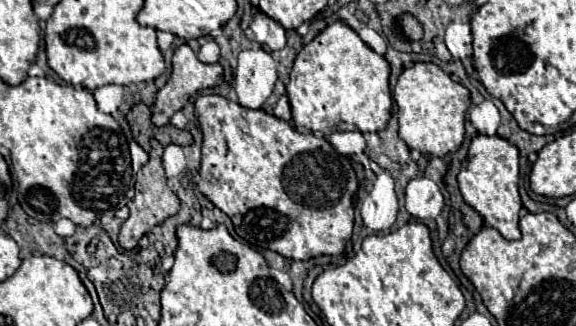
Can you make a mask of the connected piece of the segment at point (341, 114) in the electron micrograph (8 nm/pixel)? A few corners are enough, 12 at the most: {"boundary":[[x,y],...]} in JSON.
{"boundary":[[344,22],[306,44],[286,86],[310,132],[380,132],[390,64]]}

